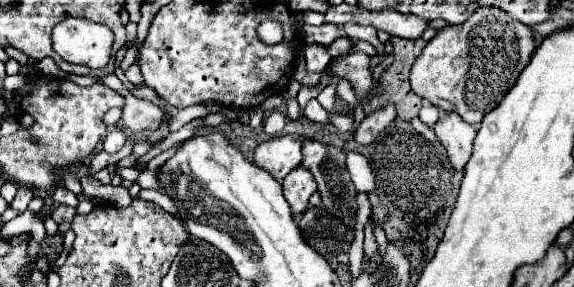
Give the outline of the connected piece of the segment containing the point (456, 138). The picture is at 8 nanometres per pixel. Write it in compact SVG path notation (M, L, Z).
M444 112L444 116L440 116L434 124L434 132L440 144L446 148L446 156L452 168L462 170L472 156L472 142L476 130L468 122L464 122L456 112Z

